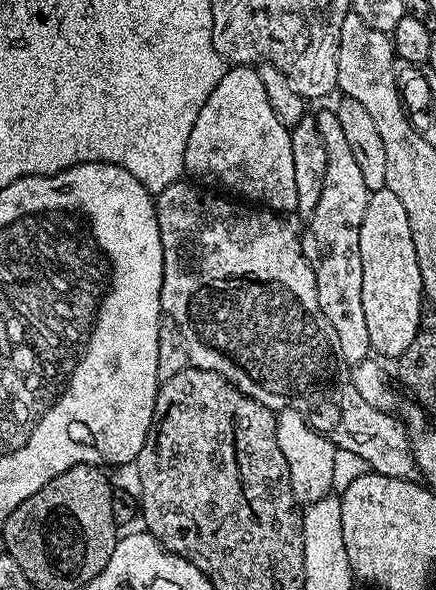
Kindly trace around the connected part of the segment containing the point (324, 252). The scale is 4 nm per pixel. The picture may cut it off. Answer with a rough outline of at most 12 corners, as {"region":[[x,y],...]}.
{"region":[[331,107],[315,117],[326,186],[299,233],[344,363],[372,352],[362,314],[370,193]]}

